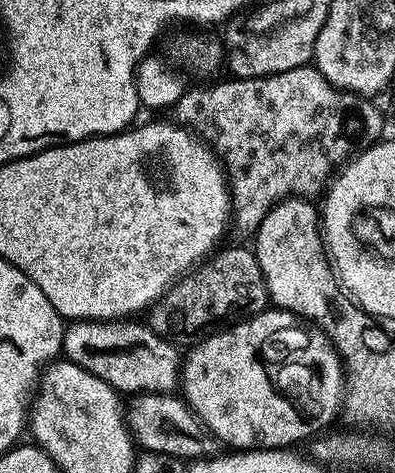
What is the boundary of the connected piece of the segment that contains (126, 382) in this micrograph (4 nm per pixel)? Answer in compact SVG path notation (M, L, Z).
M76 320L64 331L63 357L106 380L121 395L172 394L182 369L177 347L136 320Z

